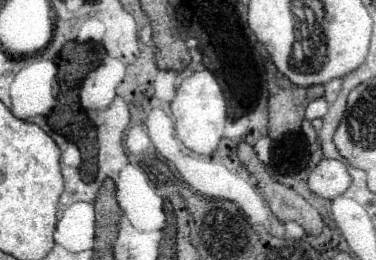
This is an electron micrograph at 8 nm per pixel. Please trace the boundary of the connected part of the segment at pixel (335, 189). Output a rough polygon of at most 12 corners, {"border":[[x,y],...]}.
{"border":[[322,158],[308,178],[328,200],[344,194],[352,178],[342,160]]}

